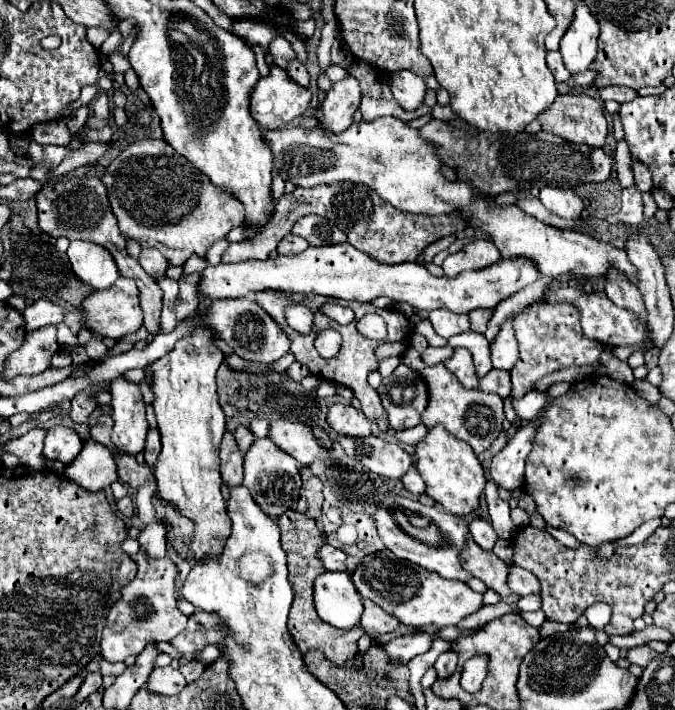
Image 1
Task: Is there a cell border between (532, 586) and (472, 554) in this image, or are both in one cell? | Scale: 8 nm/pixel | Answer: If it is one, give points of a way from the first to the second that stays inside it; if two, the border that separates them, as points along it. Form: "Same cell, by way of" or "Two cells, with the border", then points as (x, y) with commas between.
Two cells, with the border (509, 566), (509, 573), (507, 576), (508, 587), (514, 593), (517, 593), (519, 596), (521, 596)

